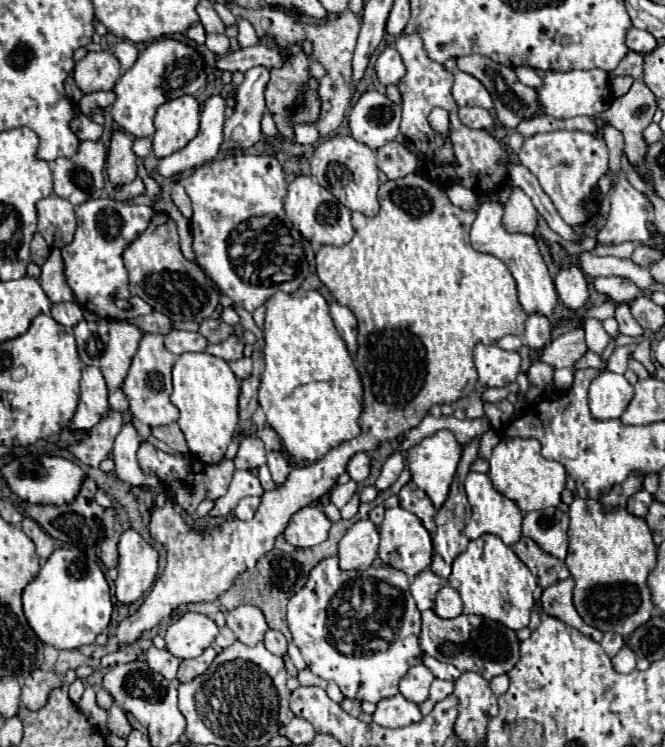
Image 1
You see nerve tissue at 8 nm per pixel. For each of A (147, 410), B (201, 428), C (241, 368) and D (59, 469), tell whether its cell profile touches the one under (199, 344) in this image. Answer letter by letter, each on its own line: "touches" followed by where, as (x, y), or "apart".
A: touches (168, 349)
B: touches (192, 351)
C: apart
D: apart

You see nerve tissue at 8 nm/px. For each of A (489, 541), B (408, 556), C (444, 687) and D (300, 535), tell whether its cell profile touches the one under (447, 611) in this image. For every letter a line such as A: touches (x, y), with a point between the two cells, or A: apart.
A: touches (458, 595)
B: apart
C: apart
D: apart

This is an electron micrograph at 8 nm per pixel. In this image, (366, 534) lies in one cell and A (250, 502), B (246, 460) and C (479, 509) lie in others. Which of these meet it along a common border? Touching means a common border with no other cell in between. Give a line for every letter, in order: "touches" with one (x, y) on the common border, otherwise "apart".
A: apart
B: apart
C: apart

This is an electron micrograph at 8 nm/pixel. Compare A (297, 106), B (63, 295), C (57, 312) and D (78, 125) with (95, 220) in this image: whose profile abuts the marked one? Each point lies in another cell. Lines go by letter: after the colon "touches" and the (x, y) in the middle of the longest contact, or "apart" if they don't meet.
A: apart
B: touches (64, 276)
C: touches (79, 304)
D: apart

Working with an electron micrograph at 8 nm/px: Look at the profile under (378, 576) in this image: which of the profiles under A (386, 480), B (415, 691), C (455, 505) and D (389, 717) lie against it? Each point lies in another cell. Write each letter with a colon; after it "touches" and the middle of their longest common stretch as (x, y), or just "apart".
A: apart
B: touches (406, 673)
C: apart
D: touches (387, 697)

